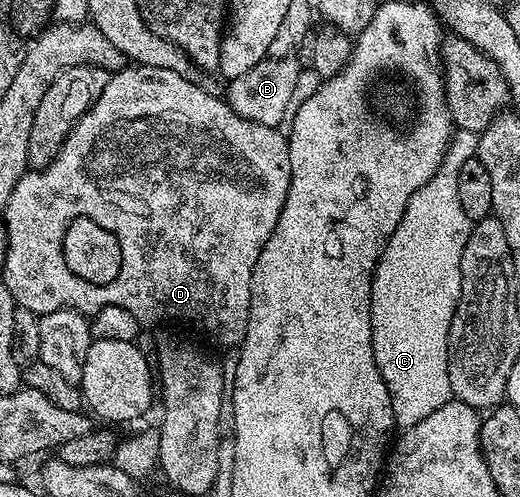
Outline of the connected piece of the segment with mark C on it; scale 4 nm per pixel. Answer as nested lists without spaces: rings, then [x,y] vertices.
[[[460,129],[448,142],[448,150],[444,152],[443,163],[438,167],[436,174],[410,199],[394,235],[390,235],[390,239],[384,245],[384,250],[378,259],[376,270],[372,276],[372,346],[374,347],[374,359],[386,387],[390,391],[390,403],[394,411],[394,419],[401,430],[414,427],[414,423],[422,423],[422,419],[426,419],[426,415],[433,414],[434,411],[438,411],[438,407],[442,407],[447,401],[453,400],[450,371],[448,370],[448,336],[450,335],[450,323],[454,319],[454,311],[462,291],[462,251],[466,247],[466,239],[472,233],[474,224],[466,215],[466,211],[462,211],[462,203],[458,200],[458,171],[463,161],[473,157],[477,140],[477,134],[468,129]]]

